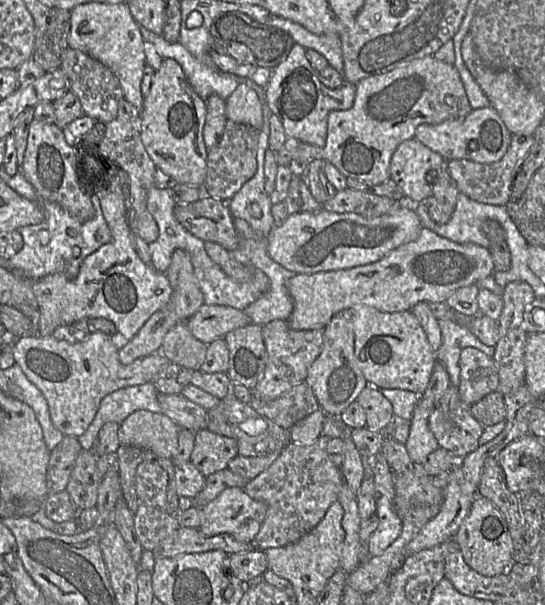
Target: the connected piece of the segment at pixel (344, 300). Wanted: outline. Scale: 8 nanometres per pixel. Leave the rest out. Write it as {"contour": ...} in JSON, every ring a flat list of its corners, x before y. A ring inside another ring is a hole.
{"contour":[[421,228,415,240,401,245,374,263,344,270,296,274,287,282,287,289,294,303,287,322,295,330,323,329,336,313,353,307,368,307,382,313,393,314,410,311,418,303,445,305,447,299,457,290,480,285,494,272,489,248,474,243,456,243,430,229]]}

